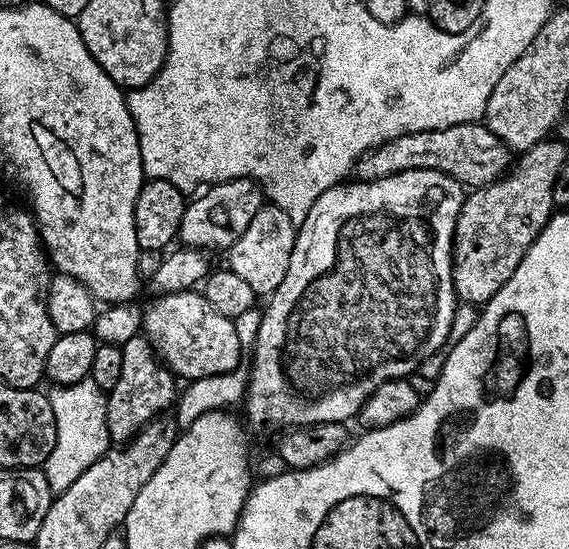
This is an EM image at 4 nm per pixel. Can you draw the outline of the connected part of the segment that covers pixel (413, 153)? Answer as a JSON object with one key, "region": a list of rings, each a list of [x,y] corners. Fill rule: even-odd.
{"region":[[[464,123],[447,129],[416,131],[412,135],[400,135],[400,139],[385,141],[380,147],[363,155],[356,166],[359,181],[375,181],[400,171],[431,169],[456,179],[471,190],[498,181],[512,164],[512,151],[485,123]]]}

